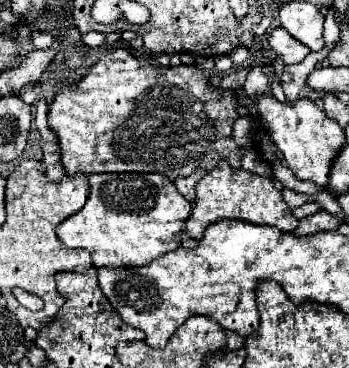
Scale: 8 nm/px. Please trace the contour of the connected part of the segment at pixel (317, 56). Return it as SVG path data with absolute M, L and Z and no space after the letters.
M328 46L328 48L320 50L320 52L310 52L306 56L306 60L302 60L298 64L284 66L284 72L282 72L282 88L284 88L286 100L294 102L300 96L300 90L306 86L306 76L314 70L314 66L318 62L322 62L328 56L328 50L332 50L332 48Z

